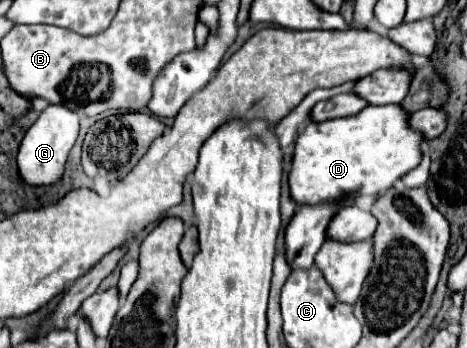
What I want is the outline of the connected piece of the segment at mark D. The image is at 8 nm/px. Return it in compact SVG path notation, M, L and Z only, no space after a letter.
M383 104L383 106L367 106L359 114L343 118L343 120L325 120L325 122L309 122L297 136L293 162L289 170L289 188L291 196L297 204L319 204L325 200L335 200L341 196L379 196L387 192L401 176L419 166L423 158L421 144L425 140L423 132L413 130L409 124L411 112L401 108L401 104Z

